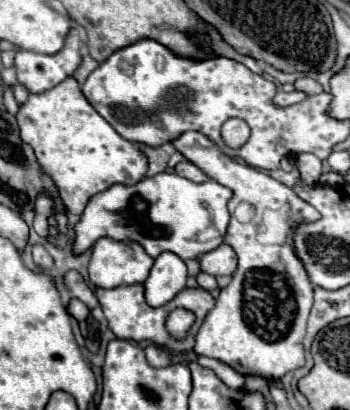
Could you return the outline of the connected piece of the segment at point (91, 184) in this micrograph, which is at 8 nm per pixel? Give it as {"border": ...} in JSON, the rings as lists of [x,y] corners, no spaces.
{"border":[[[69,77],[65,81],[61,81],[57,87],[41,93],[41,95],[29,95],[27,103],[21,105],[19,113],[17,113],[17,123],[19,123],[19,129],[21,129],[21,139],[33,147],[35,155],[37,155],[37,161],[41,163],[43,171],[55,181],[57,189],[59,189],[59,197],[65,205],[65,211],[67,213],[75,213],[75,215],[81,215],[81,211],[85,209],[85,203],[109,189],[111,185],[115,183],[123,183],[123,185],[133,185],[137,181],[141,181],[145,175],[147,175],[147,159],[143,155],[143,151],[123,139],[93,107],[91,103],[85,99],[85,95],[81,93],[81,87],[79,83]]]}

